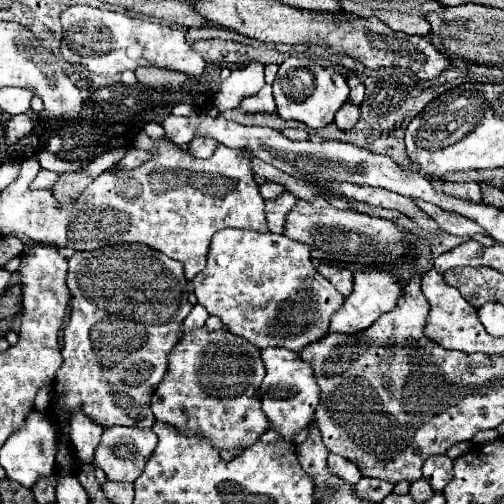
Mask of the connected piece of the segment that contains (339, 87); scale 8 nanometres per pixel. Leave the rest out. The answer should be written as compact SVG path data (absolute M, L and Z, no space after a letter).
M290 56L278 70L274 80L276 112L282 120L296 120L312 130L320 130L334 120L334 114L348 100L348 84L342 74L332 68L324 68L308 58Z

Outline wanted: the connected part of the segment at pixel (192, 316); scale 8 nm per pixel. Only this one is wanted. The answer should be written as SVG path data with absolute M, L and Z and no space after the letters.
M196 304L192 308L192 312L186 316L186 320L182 322L182 326L180 326L182 336L188 334L188 332L192 332L192 330L196 330L196 328L202 328L204 322L206 322L206 318L208 318L208 312L200 304Z

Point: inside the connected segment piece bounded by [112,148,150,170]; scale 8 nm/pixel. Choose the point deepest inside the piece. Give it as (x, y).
(133, 158)

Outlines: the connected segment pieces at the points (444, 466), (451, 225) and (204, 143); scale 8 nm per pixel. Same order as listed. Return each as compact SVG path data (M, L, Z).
M436 454L424 462L422 472L428 484L438 492L452 480L452 460L446 454Z
M418 200L418 206L420 206L428 216L432 216L432 218L438 222L438 226L440 226L442 230L446 230L448 234L468 236L468 238L472 238L472 236L476 236L476 234L482 234L482 228L480 228L474 220L466 220L464 216L460 216L460 214L456 214L456 212L442 210L442 208L438 208L436 204L422 202L422 200Z
M194 138L192 142L190 142L190 152L194 152L196 156L200 156L200 158L208 158L212 152L214 152L214 148L216 148L216 140L212 140L212 138Z

